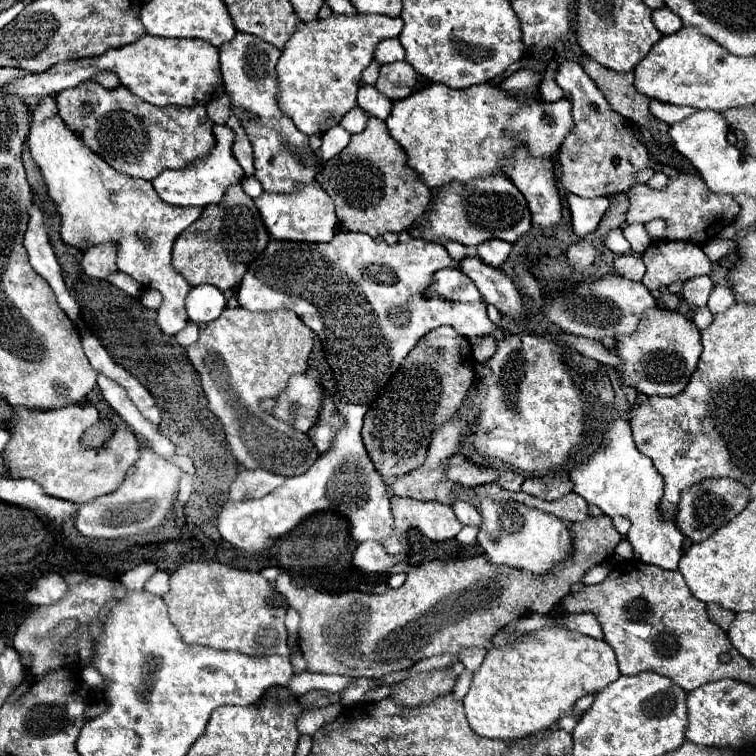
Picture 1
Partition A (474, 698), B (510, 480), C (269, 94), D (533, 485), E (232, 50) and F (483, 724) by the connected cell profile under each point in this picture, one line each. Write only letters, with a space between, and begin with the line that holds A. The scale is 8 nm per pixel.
A F
B
C E
D

